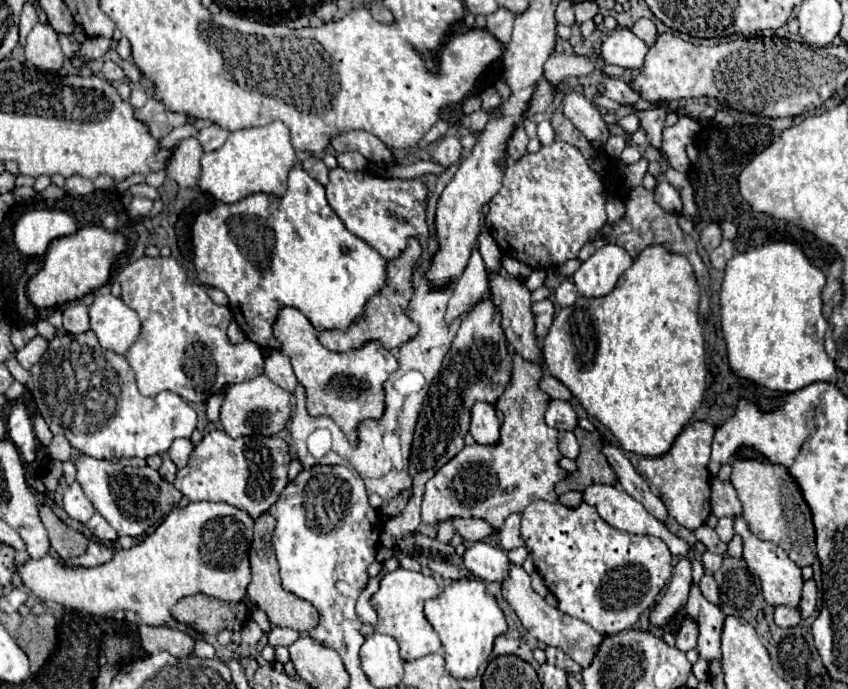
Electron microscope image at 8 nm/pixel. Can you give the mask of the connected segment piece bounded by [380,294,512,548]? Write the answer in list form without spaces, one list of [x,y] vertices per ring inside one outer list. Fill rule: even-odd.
[[[488,294],[480,304],[474,306],[472,312],[468,312],[462,318],[460,330],[452,342],[452,348],[444,358],[442,370],[436,376],[436,382],[432,382],[430,386],[430,396],[422,406],[422,412],[416,422],[416,432],[414,432],[414,442],[408,462],[408,474],[412,476],[410,500],[396,518],[384,524],[380,536],[382,546],[392,548],[398,538],[416,532],[418,524],[422,522],[420,504],[424,496],[424,484],[436,474],[436,470],[440,470],[448,460],[452,460],[462,450],[464,434],[468,432],[470,426],[472,404],[478,400],[494,404],[510,382],[510,366],[512,366],[512,358],[506,348],[506,336],[500,326],[500,314]]]

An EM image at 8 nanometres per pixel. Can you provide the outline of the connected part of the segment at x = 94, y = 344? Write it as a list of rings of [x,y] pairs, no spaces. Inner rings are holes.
[[[94,332],[72,336],[56,336],[40,362],[32,368],[32,398],[36,410],[48,422],[52,434],[64,434],[70,444],[92,458],[114,460],[114,458],[148,458],[164,454],[176,438],[190,438],[196,428],[196,412],[174,392],[160,392],[154,398],[146,398],[138,392],[134,372],[124,356],[104,350]]]

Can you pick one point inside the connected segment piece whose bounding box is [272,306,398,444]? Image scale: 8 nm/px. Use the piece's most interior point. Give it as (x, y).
(347, 386)

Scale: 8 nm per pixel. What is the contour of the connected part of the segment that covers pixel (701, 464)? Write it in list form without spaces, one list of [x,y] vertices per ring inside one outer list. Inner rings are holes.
[[[708,422],[688,424],[674,440],[668,454],[640,458],[640,476],[648,482],[652,494],[656,494],[668,508],[668,514],[688,530],[696,530],[710,516],[710,444],[714,438],[714,426]]]

